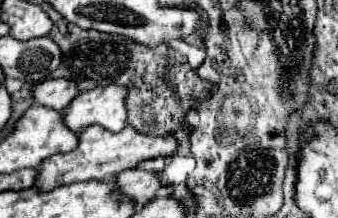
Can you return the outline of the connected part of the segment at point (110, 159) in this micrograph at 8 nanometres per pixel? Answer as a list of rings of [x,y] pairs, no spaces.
[[[94,124],[86,128],[84,132],[80,132],[80,144],[76,150],[56,154],[38,166],[40,176],[36,176],[36,186],[40,190],[54,190],[62,184],[76,184],[76,182],[86,182],[92,178],[112,180],[120,172],[128,168],[136,168],[144,160],[158,158],[158,156],[172,156],[176,150],[178,150],[178,140],[174,138],[174,134],[150,136],[150,134],[138,132],[132,126],[126,126],[120,132],[108,132],[106,128]]]

